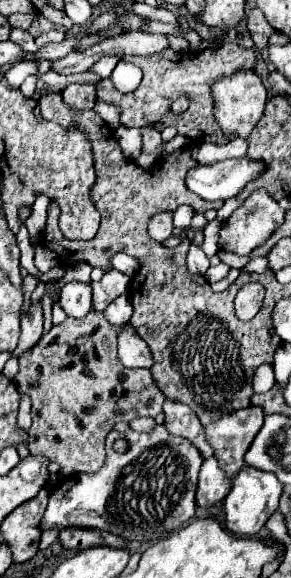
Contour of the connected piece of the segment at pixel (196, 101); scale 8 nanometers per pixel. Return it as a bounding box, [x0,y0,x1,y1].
[97,44,255,145]

